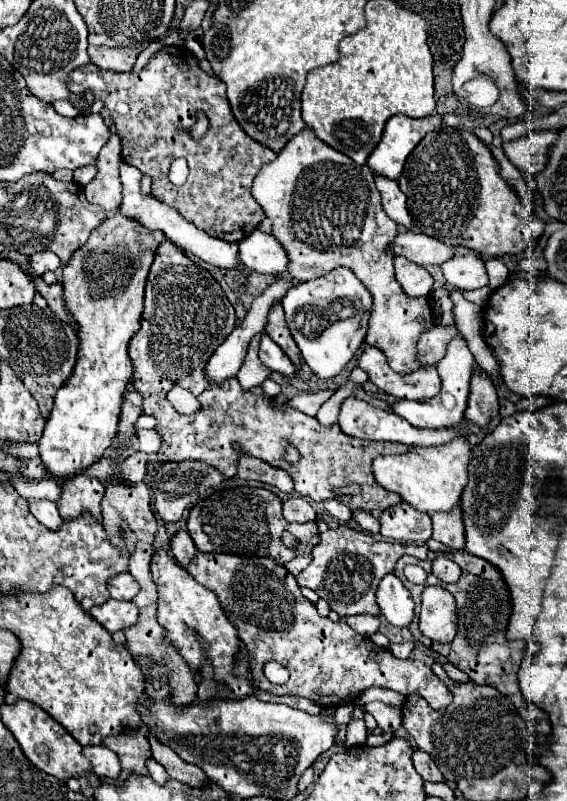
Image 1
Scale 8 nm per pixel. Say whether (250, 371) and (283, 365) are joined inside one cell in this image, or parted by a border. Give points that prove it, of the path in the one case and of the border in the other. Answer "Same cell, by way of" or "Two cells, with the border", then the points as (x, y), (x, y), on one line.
Two cells, with the border (263, 333), (258, 353), (259, 360), (268, 369), (271, 369), (272, 371)

